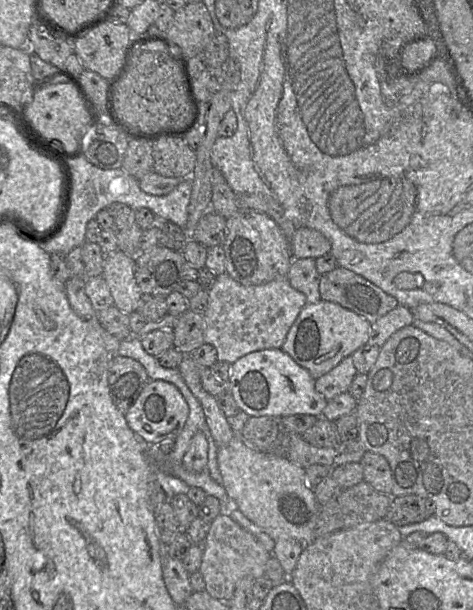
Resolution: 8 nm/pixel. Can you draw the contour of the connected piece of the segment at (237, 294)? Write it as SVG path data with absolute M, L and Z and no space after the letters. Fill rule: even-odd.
M224 272L217 276L215 284L208 294L208 307L203 314L205 321L204 342L215 347L218 361L229 364L257 350L281 348L288 330L302 307L307 303L305 295L291 287L287 276L260 285L243 285Z

